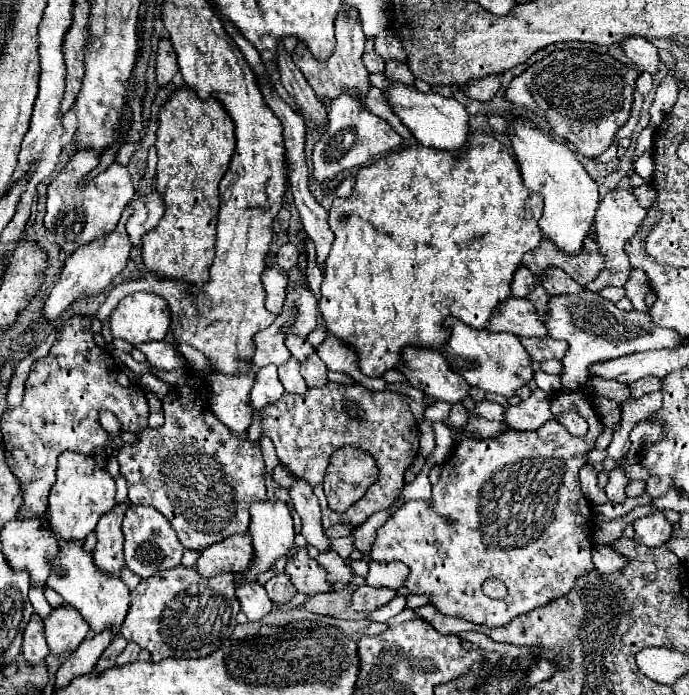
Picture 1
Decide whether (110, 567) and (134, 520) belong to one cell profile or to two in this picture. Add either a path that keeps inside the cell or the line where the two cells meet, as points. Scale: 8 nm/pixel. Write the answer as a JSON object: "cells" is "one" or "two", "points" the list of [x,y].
{"cells":"two","points":[[125,565],[123,553],[124,533],[122,532],[122,522],[126,510],[128,510],[131,504]]}

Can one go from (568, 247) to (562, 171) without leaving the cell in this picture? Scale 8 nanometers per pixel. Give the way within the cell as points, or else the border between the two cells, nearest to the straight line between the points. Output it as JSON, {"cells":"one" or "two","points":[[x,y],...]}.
{"cells":"one","points":[[569,209]]}

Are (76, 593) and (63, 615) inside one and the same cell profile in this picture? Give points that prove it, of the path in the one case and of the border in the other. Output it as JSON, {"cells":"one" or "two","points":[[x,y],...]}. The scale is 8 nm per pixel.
{"cells":"two","points":[[65,603],[79,610],[79,613],[82,614],[82,616],[86,619],[86,622],[88,622],[88,624],[90,625],[92,632]]}

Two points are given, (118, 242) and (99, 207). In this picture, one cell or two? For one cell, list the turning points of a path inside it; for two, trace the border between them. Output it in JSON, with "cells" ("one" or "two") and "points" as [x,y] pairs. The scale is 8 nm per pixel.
{"cells":"two","points":[[77,249],[81,249],[82,246],[89,245],[90,242],[100,240],[101,237],[113,233],[114,228],[121,221],[126,206],[130,205]]}

